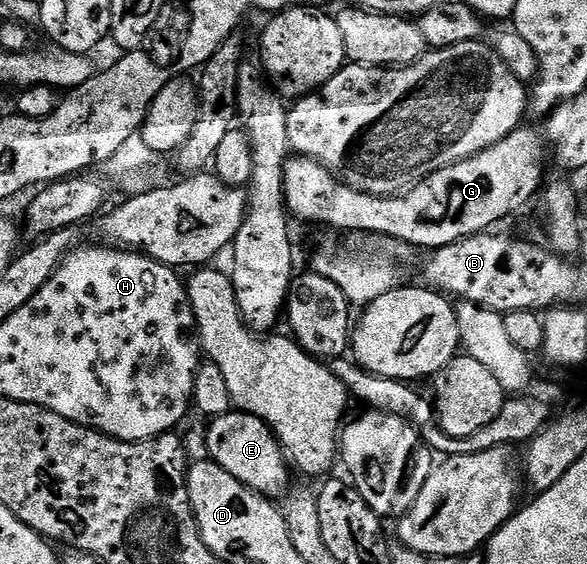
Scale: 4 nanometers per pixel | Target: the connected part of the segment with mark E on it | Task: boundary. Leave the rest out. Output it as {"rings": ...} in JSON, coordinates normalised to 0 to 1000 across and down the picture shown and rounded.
{"rings":[[[397,725],[359,745],[353,754],[354,773],[349,775],[348,785],[354,791],[353,812],[359,819],[385,832],[392,846],[412,853],[412,860],[453,885],[470,888],[492,876],[494,821],[486,809],[484,794],[470,780],[470,770],[455,750],[448,750],[426,732]]]}

